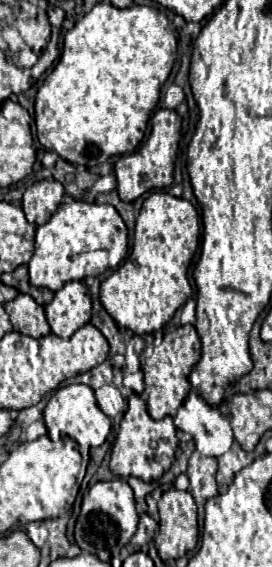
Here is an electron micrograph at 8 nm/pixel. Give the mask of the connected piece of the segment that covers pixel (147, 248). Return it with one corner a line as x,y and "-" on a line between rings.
152,192
144,200
142,210
136,218
134,244
132,244
132,252
128,260
122,266
118,266
112,272
112,276
100,284
100,302
120,328
128,328
134,334
156,332
166,322
172,320
178,308
186,304
186,300
192,296
192,286
188,282
188,266
198,248
198,238
200,238
198,212
188,200
170,196
168,192

